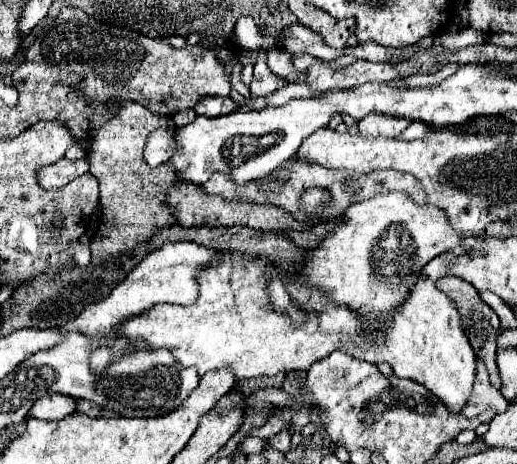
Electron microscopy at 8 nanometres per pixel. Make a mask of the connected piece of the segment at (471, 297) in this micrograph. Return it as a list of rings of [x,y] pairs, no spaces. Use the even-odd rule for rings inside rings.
[[[447,276],[447,278],[441,278],[437,282],[439,290],[445,292],[459,308],[459,314],[463,318],[463,330],[477,354],[477,358],[481,358],[489,370],[489,376],[491,376],[491,384],[495,388],[501,388],[501,378],[499,378],[499,372],[497,372],[497,364],[495,364],[495,350],[497,350],[497,336],[499,336],[499,316],[481,300],[479,292],[465,280],[461,278],[455,278],[455,276]]]

